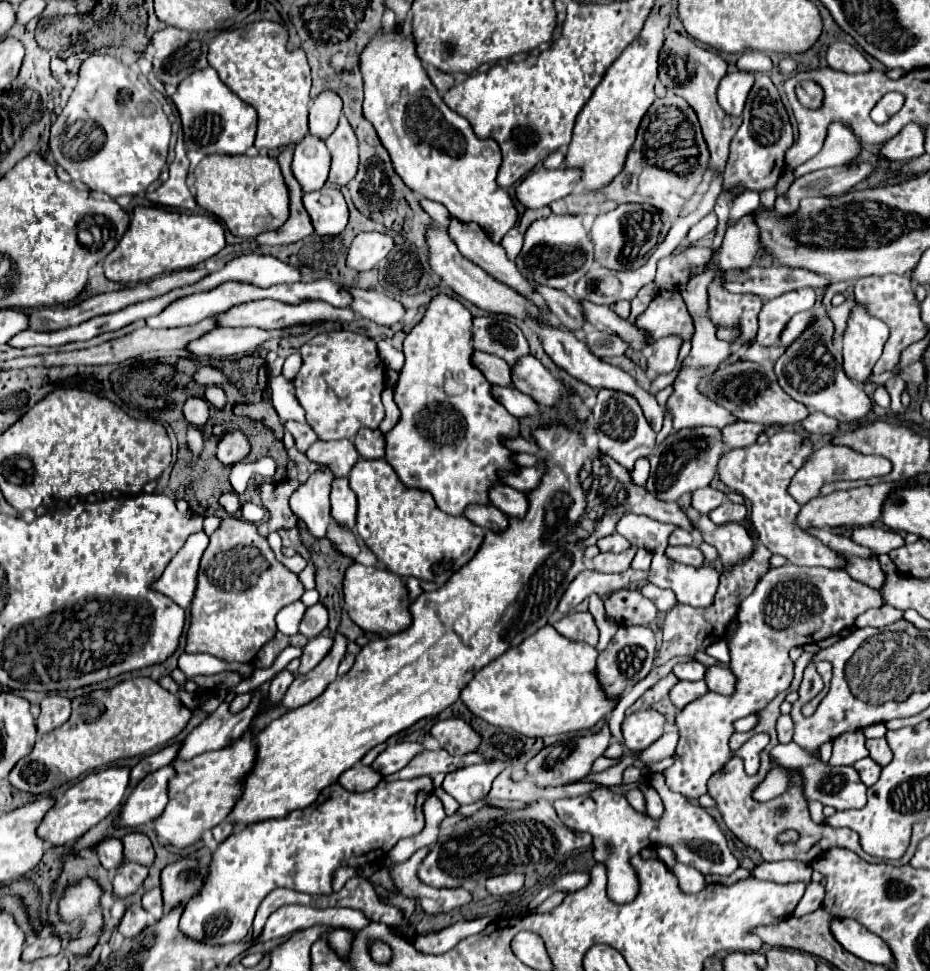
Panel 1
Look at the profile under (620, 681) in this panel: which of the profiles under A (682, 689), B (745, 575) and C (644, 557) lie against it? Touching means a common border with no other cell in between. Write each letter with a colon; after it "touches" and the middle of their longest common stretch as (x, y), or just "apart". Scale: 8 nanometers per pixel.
A: apart
B: touches (656, 653)
C: apart

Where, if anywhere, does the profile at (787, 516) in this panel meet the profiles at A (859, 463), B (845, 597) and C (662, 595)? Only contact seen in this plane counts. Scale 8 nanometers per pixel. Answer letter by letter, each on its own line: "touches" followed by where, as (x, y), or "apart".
A: touches (793, 477)
B: touches (814, 566)
C: apart

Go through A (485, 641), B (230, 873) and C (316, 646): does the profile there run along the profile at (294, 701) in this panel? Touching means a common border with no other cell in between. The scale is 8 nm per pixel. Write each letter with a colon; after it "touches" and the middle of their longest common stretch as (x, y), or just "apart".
A: touches (316, 697)
B: apart
C: touches (319, 662)

